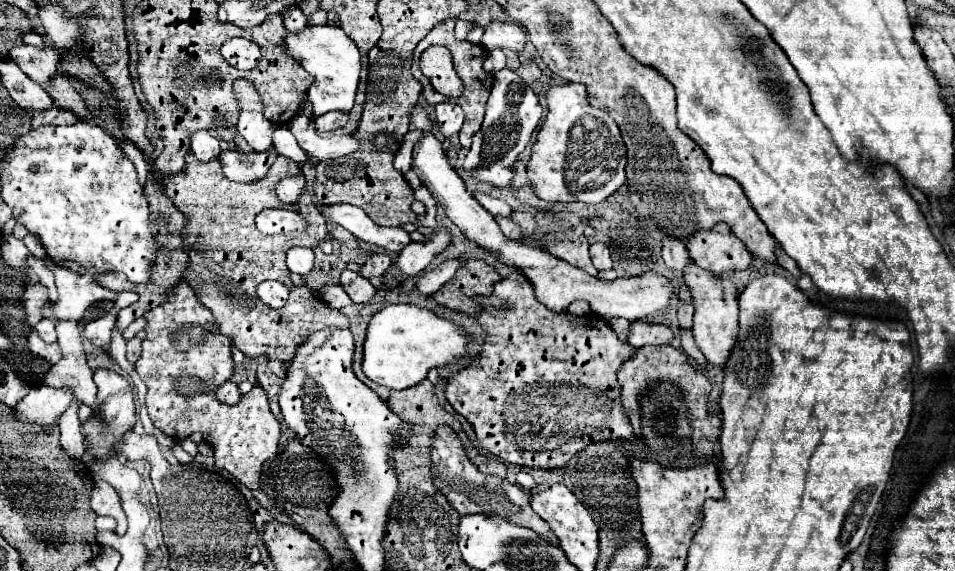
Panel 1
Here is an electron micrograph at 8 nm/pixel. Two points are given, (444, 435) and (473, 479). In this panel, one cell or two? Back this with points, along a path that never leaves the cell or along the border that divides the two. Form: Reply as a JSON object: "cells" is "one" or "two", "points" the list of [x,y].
{"cells":"one","points":[[454,453],[460,475]]}

